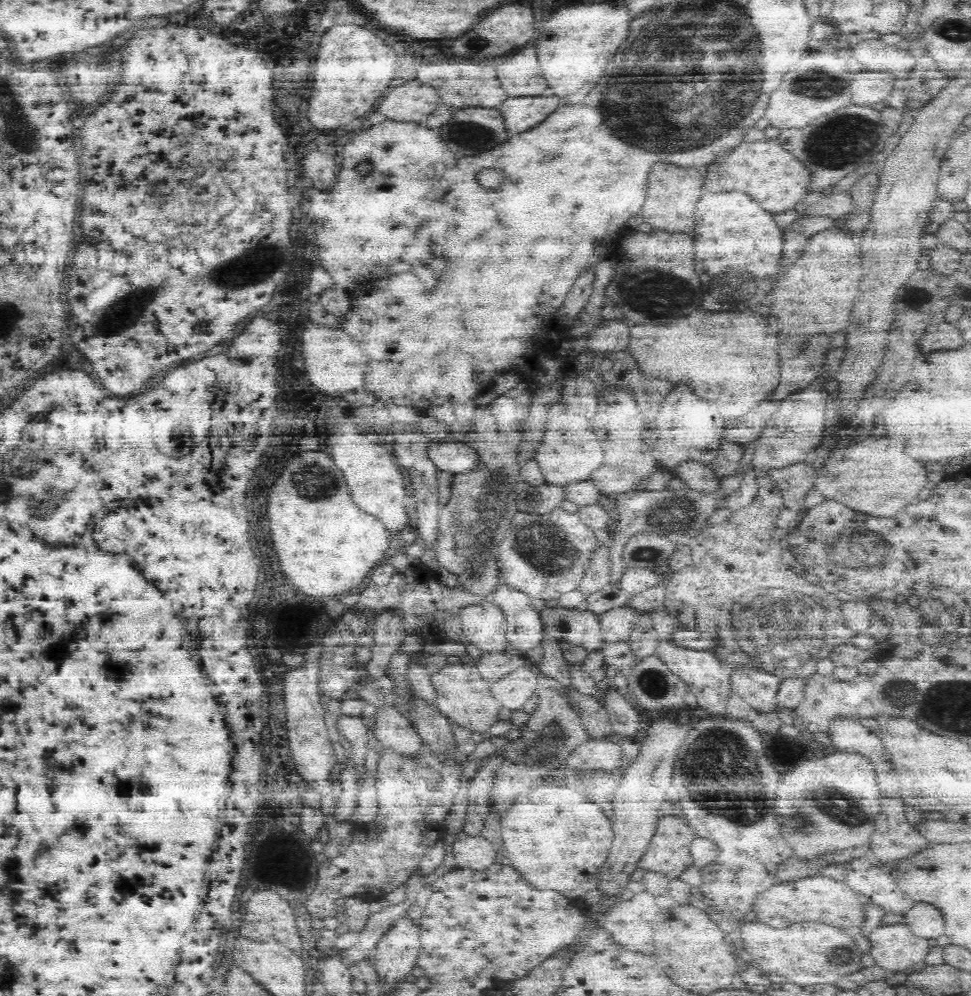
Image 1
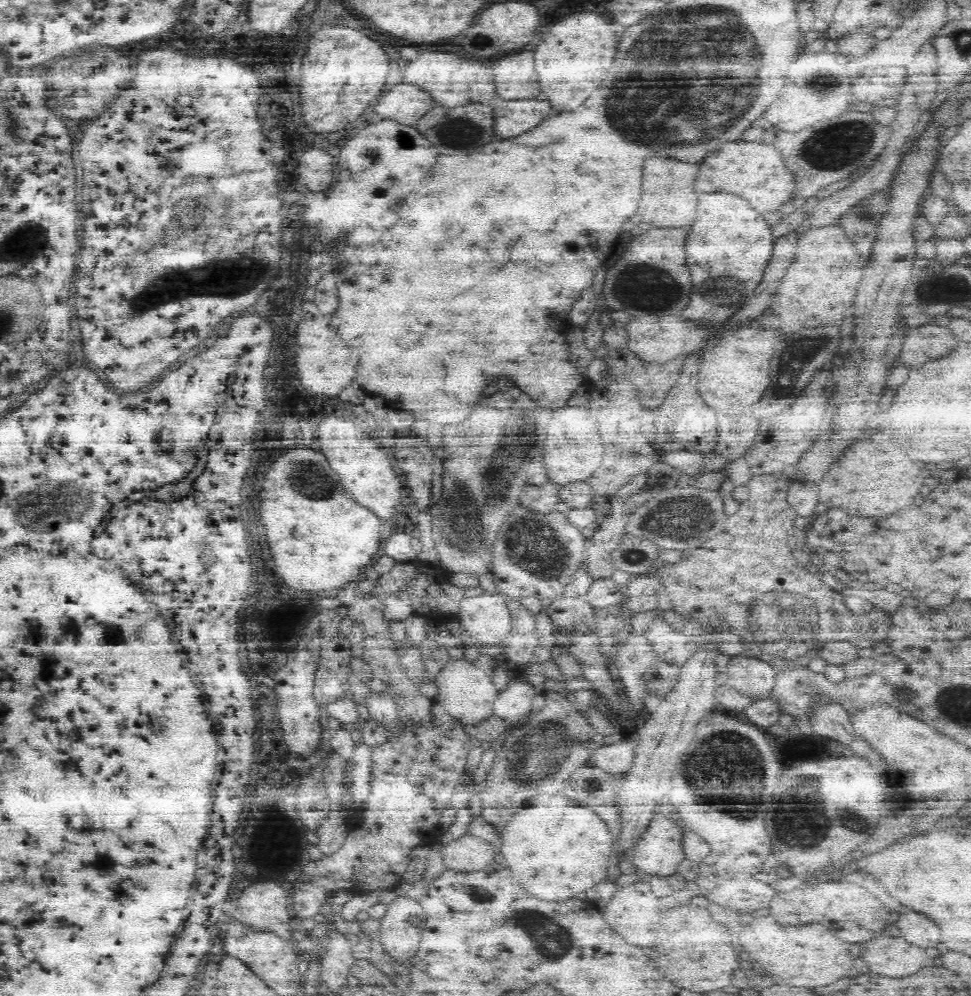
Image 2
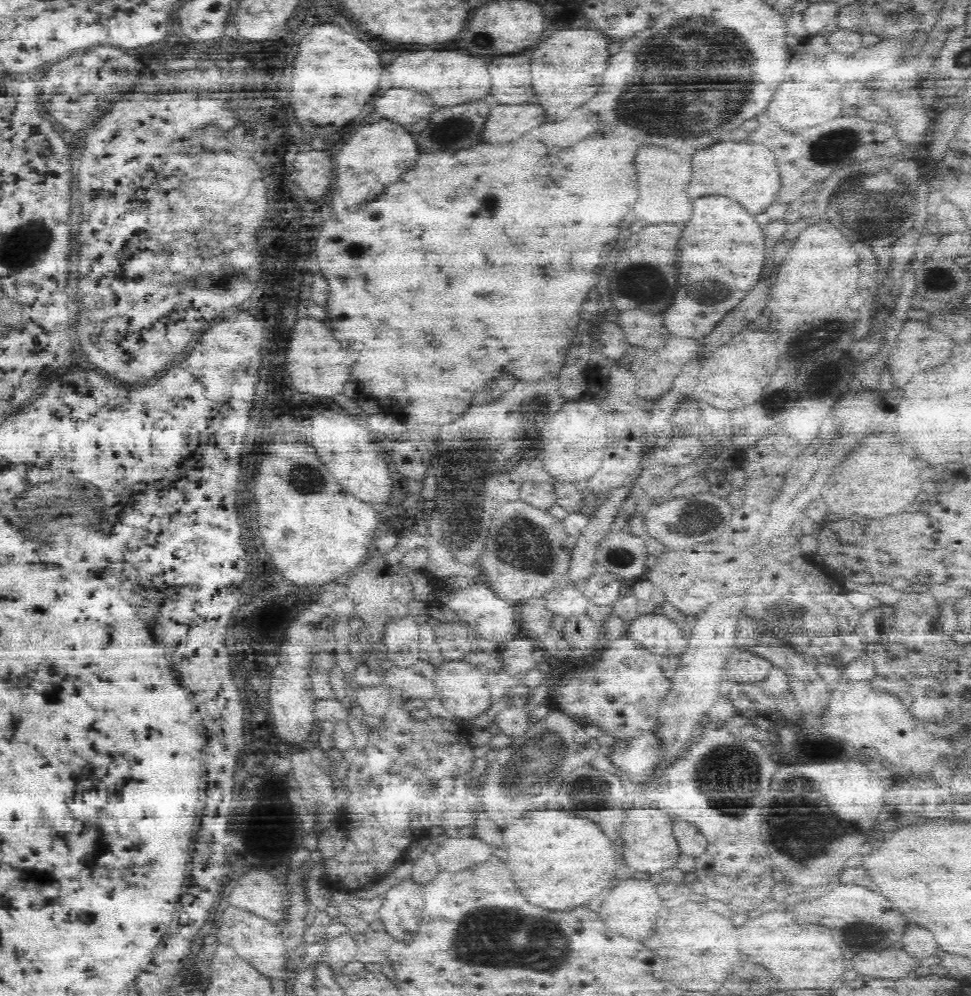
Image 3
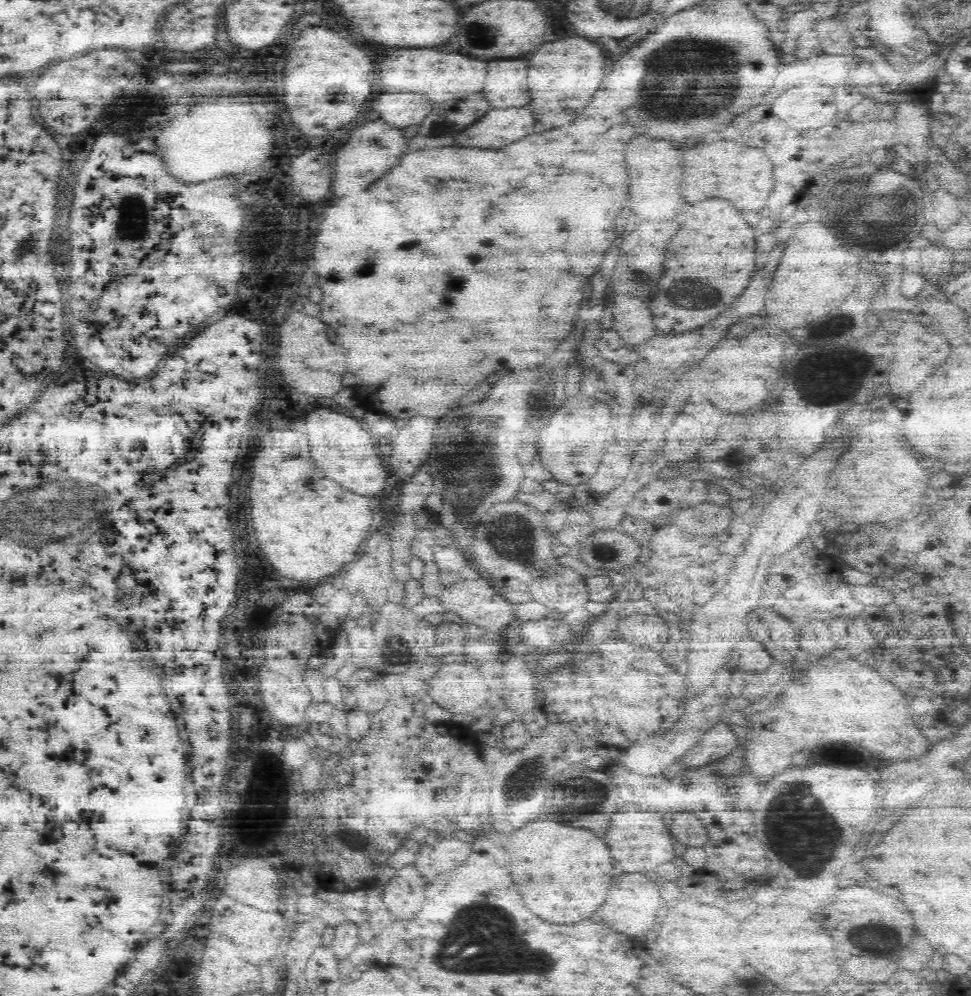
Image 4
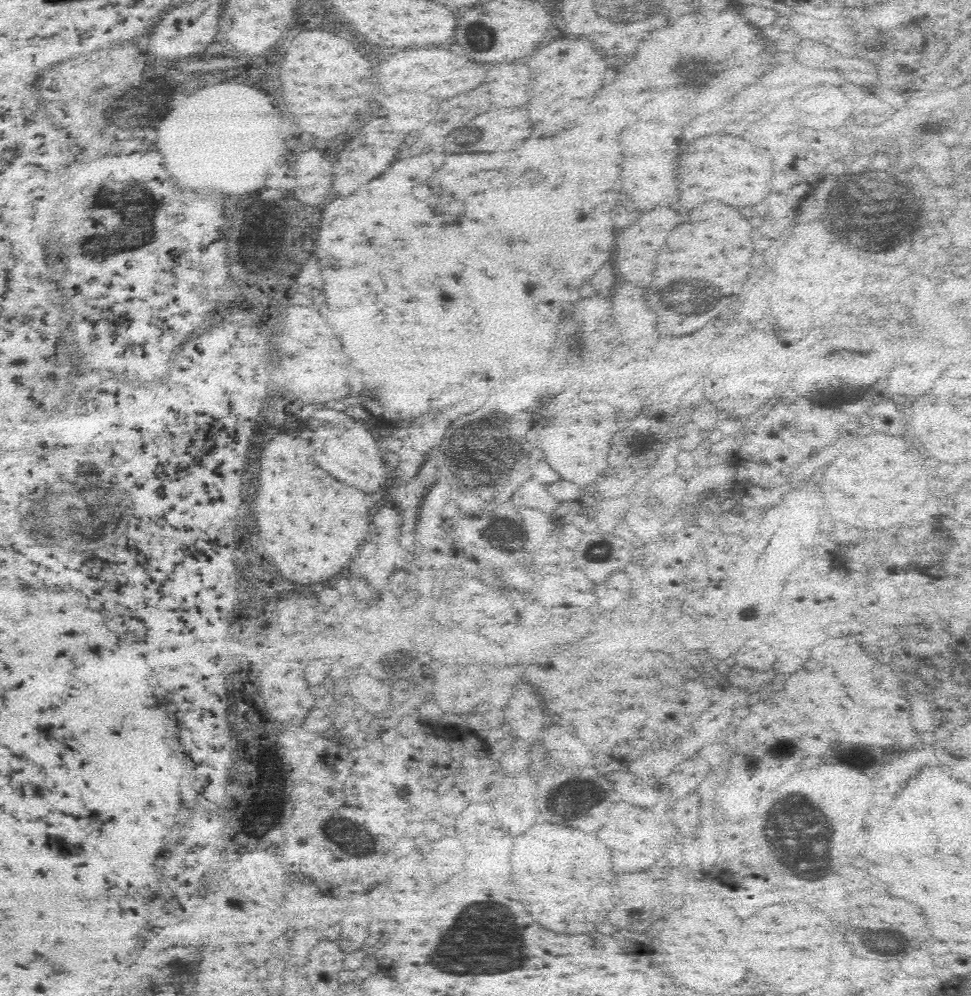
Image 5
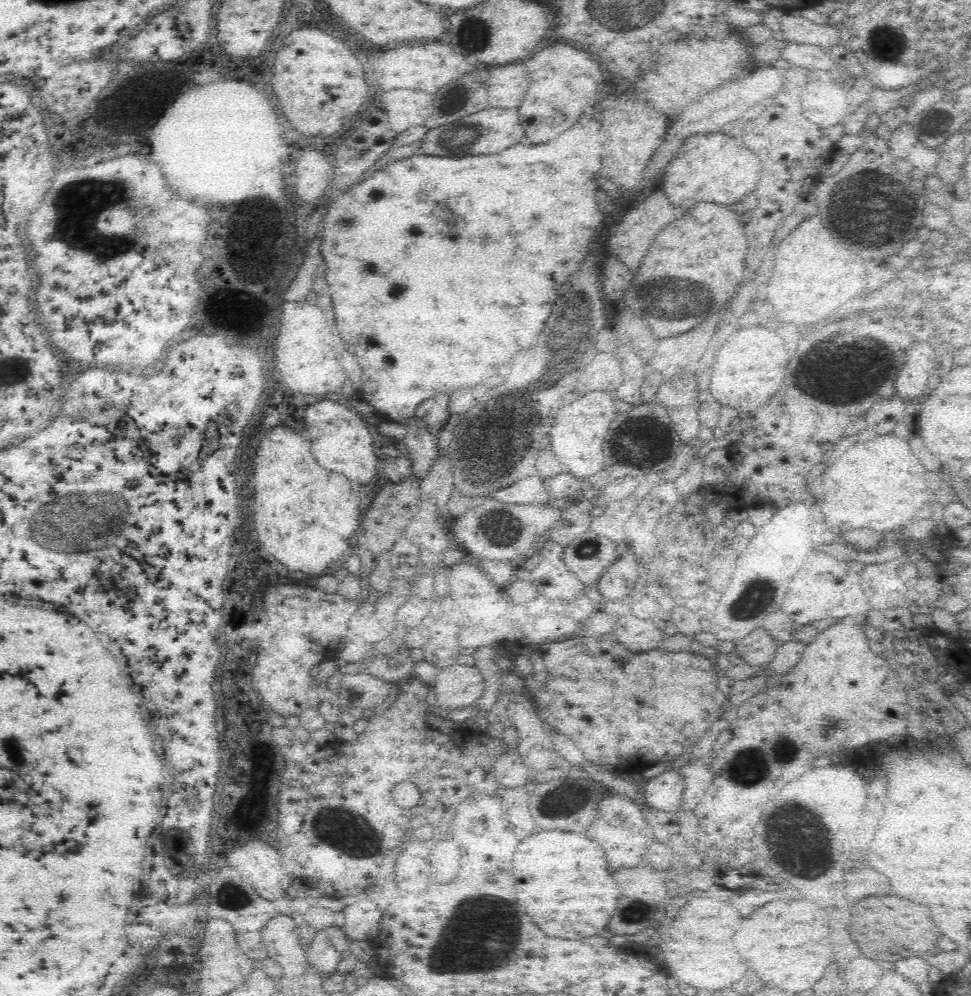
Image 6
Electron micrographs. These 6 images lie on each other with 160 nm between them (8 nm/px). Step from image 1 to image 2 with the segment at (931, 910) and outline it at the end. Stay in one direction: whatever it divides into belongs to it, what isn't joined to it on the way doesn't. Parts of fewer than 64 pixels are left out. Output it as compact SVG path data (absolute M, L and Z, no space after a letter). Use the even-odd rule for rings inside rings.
M914 912L898 915L895 926L904 941L918 948L934 948L939 942L940 931L934 922Z

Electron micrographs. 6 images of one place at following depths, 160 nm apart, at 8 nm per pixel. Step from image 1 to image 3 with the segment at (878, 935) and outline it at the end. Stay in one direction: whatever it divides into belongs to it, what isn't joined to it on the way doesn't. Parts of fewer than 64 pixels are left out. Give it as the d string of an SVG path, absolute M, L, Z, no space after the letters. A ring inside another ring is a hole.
M889 944L878 951L870 952L868 949L868 952L853 956L852 964L848 964L847 968L852 968L852 970L848 970L849 976L864 976L870 979L900 979L909 973L919 971L916 960L910 958L902 949L894 949Z

